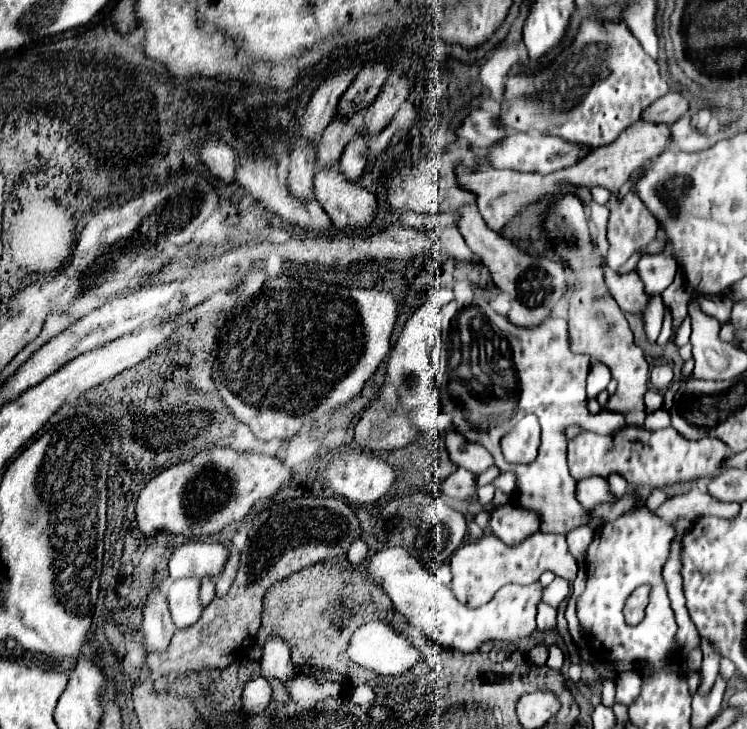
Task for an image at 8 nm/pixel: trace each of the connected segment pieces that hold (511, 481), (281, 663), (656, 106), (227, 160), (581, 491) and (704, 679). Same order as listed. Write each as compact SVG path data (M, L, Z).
M501 473L501 475L493 481L493 485L495 485L497 489L501 489L503 493L513 493L513 491L515 491L515 477Z
M271 637L271 641L267 641L260 665L262 675L266 678L277 678L287 683L291 681L291 677L295 677L295 669L287 653L287 645L283 645L279 637Z
M667 93L661 99L657 99L653 105L649 105L649 109L645 109L641 113L641 117L643 117L643 121L649 121L649 123L671 125L687 111L687 107L689 107L689 103L683 95Z
M209 141L201 149L201 161L211 171L213 177L233 183L239 169L239 155L235 149L227 147L223 141Z
M589 477L583 479L583 483L577 483L577 499L581 501L581 505L587 505L587 509L603 501L615 501L609 491L609 483L603 477Z
M701 639L701 651L703 651L703 665L701 665L699 693L707 693L711 689L711 683L715 683L721 655L709 639Z

